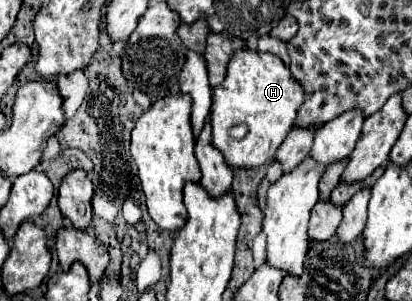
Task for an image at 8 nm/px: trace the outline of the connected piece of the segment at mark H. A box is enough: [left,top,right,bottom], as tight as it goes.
[203,33,305,169]

